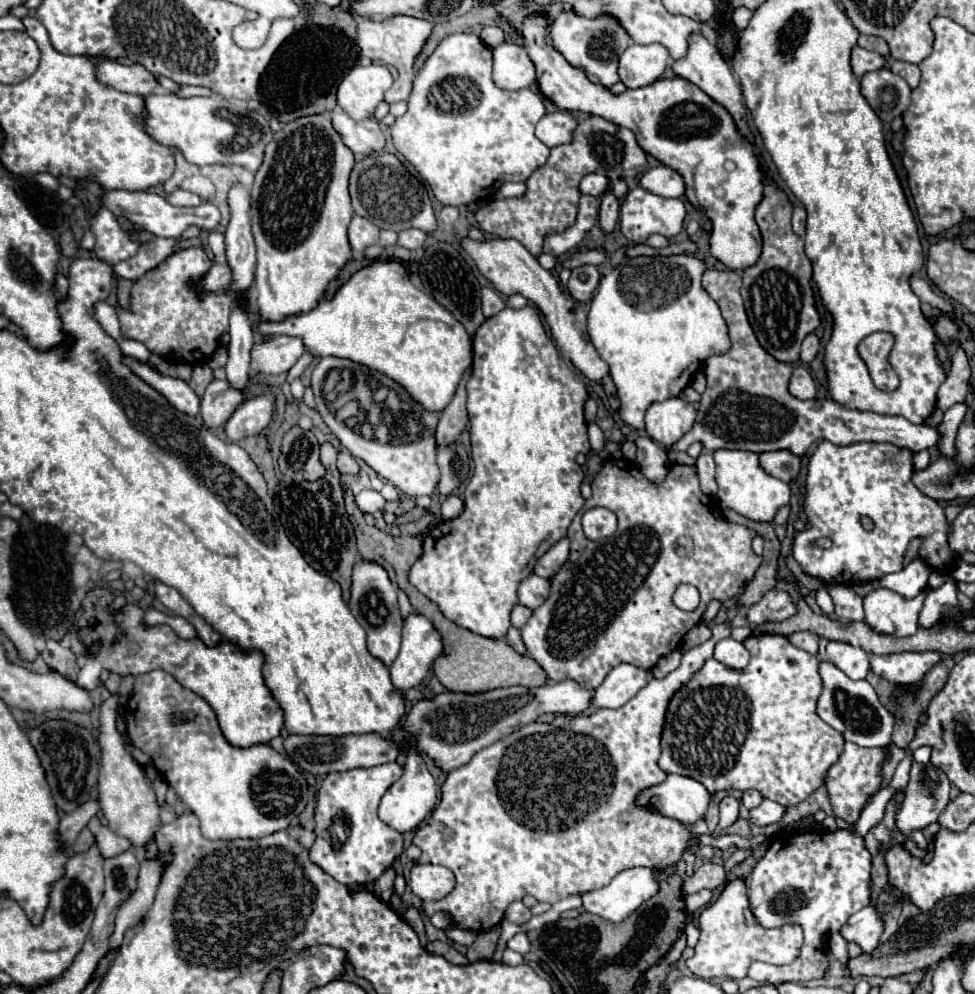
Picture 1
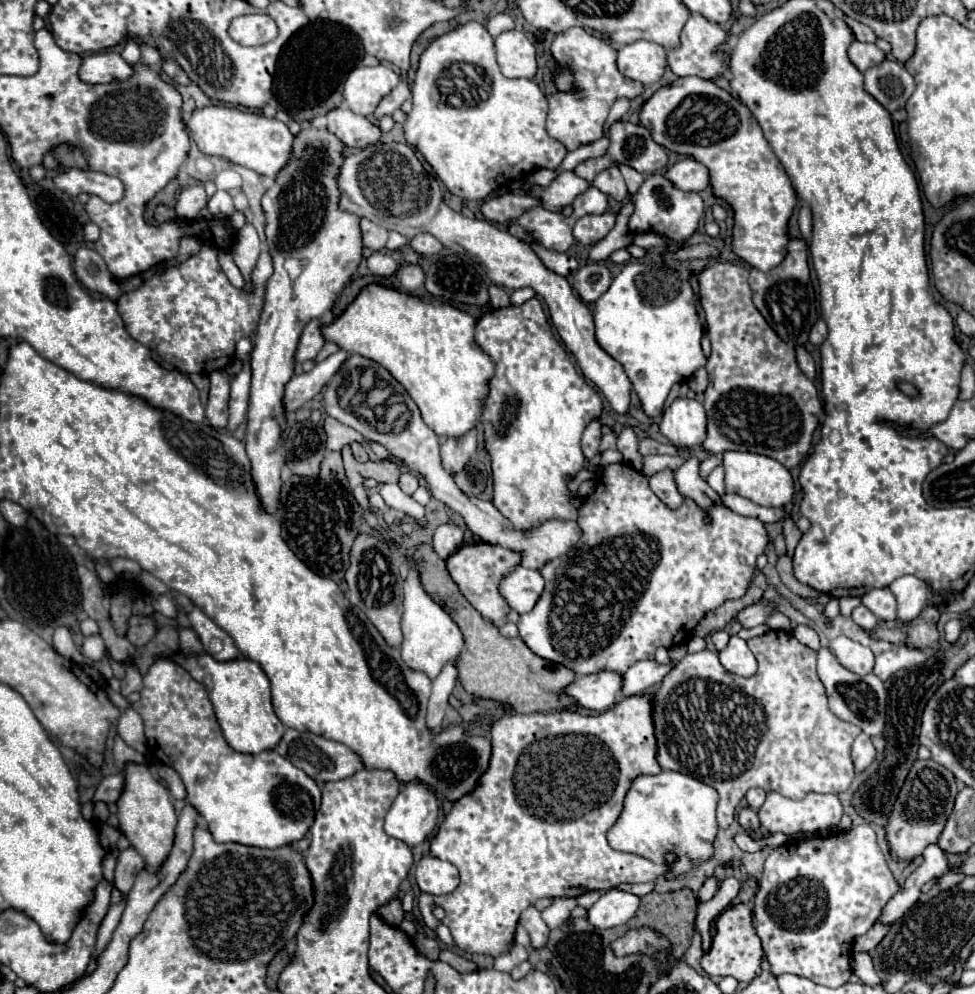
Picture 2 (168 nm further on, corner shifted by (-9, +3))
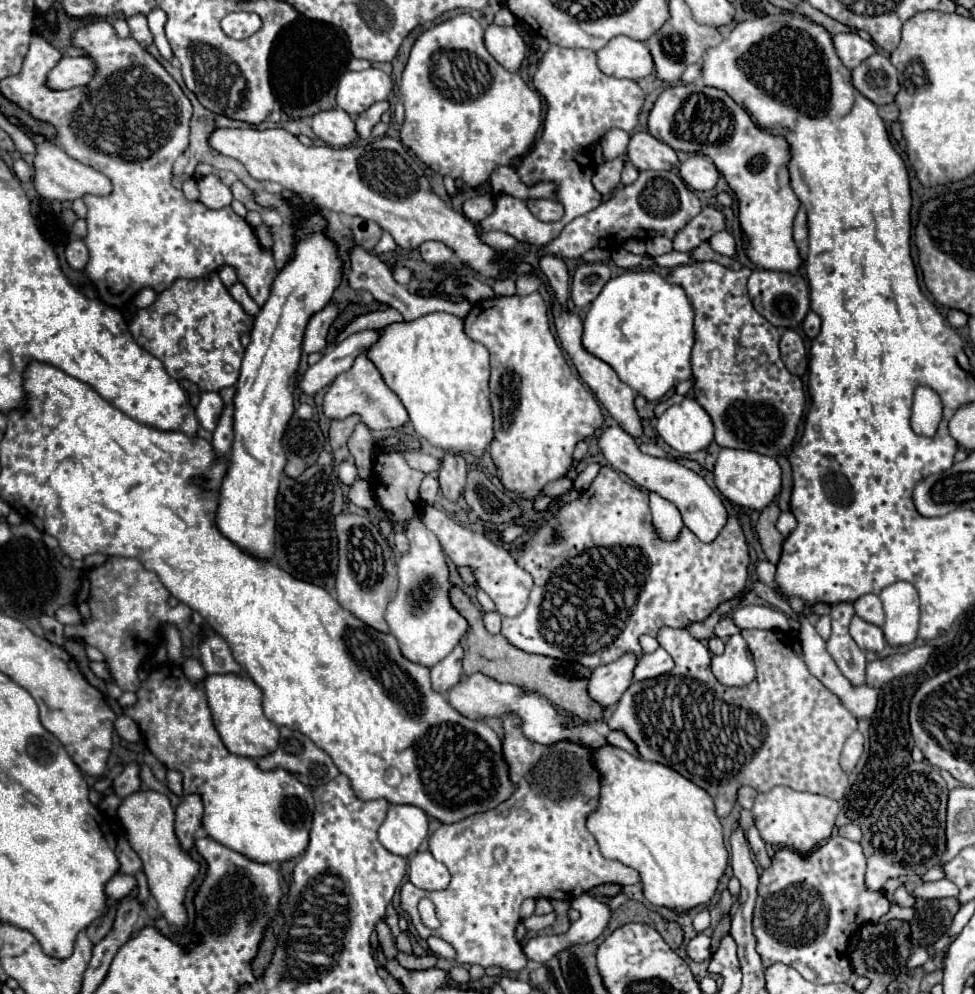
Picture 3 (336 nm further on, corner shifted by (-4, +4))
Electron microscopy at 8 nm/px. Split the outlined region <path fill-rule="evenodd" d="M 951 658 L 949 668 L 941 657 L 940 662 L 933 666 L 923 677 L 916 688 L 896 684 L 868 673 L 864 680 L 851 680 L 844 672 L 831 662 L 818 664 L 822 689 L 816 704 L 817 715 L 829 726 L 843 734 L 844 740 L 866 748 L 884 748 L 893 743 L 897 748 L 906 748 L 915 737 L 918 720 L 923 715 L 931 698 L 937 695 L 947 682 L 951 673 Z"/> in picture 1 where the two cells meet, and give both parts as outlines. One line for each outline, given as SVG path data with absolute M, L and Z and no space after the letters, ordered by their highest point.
M941 657L940 662L933 666L927 674L923 677L923 681L916 688L910 688L908 685L896 684L884 680L884 678L877 677L872 673L868 673L866 679L877 691L879 701L889 711L891 716L894 716L894 728L892 730L892 743L897 748L906 748L915 737L915 729L918 725L918 720L923 715L927 706L929 706L931 698L937 695L947 682L949 673L951 673L951 658L949 658L949 668L947 662Z
M831 662L818 664L822 689L816 704L817 715L843 734L844 740L866 748L884 748L892 743L894 716L879 701L875 687L864 680L851 680Z

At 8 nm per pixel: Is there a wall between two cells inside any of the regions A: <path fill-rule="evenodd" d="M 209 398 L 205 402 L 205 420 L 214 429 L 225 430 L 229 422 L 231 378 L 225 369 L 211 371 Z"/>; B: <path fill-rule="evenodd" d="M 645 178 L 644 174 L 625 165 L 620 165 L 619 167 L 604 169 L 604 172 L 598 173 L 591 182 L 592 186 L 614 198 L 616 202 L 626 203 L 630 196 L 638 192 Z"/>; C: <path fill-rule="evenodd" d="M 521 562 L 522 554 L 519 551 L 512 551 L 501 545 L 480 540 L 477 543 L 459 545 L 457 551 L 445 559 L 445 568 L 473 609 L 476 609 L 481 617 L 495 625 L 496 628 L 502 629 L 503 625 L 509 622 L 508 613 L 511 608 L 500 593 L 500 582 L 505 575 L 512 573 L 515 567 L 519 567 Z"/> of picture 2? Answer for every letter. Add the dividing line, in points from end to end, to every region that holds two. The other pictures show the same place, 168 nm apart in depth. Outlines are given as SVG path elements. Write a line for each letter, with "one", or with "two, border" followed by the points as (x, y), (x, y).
A: one
B: two, border (619, 167), (625, 182), (629, 196)
C: one

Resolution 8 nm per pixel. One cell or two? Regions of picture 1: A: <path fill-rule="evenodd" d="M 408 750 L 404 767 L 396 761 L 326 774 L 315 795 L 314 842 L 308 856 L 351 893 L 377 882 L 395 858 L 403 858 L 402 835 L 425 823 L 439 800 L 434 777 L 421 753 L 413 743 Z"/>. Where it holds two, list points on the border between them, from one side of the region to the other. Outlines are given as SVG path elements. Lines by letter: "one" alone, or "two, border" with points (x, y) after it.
A: two, border (403, 767), (400, 776), (384, 792), (377, 807), (378, 816), (401, 835)

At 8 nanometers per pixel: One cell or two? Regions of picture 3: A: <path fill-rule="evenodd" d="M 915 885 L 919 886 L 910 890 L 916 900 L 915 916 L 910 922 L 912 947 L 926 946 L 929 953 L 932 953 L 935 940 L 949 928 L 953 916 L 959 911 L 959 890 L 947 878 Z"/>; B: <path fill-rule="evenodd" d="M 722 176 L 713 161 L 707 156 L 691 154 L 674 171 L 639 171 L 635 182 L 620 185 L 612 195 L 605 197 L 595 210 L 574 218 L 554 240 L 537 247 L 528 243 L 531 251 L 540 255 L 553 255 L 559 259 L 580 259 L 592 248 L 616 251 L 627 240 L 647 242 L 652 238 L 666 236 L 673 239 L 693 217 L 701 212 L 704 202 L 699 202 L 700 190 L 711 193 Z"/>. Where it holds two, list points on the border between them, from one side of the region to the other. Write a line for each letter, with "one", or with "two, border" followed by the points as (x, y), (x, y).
A: two, border (957, 897), (946, 896), (916, 901)
B: two, border (677, 170), (680, 177), (692, 189), (698, 192)

